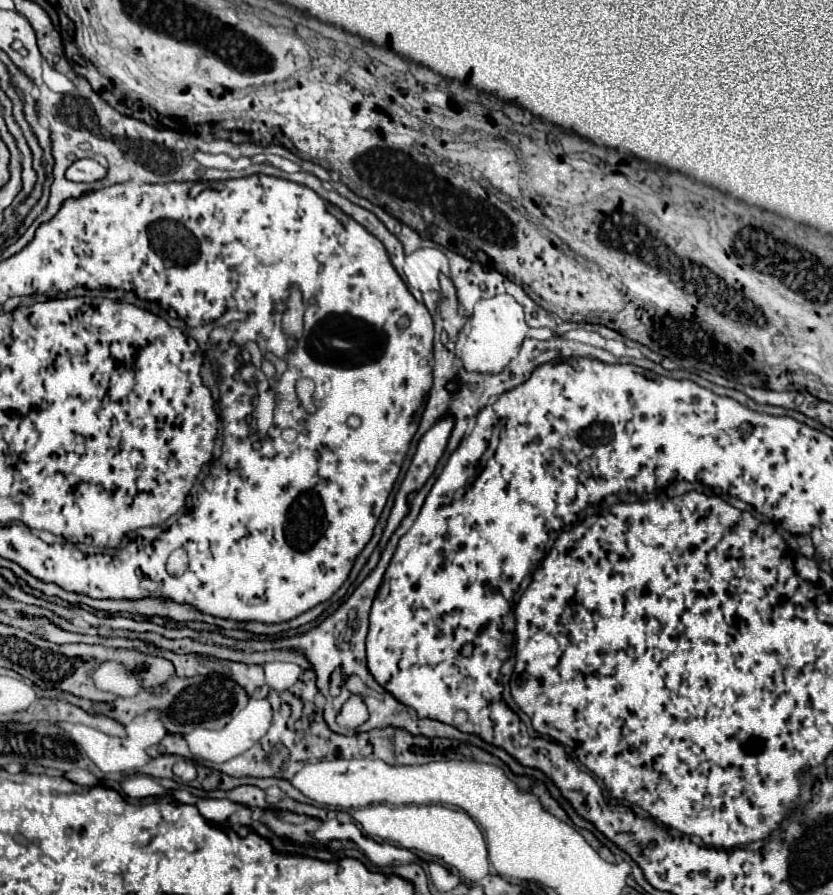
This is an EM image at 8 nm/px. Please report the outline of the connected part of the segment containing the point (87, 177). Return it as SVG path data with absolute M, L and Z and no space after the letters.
M95 159L75 161L65 173L65 177L69 181L83 181L83 183L95 183L95 181L103 179L105 175L107 175L107 169L101 163L97 163Z

